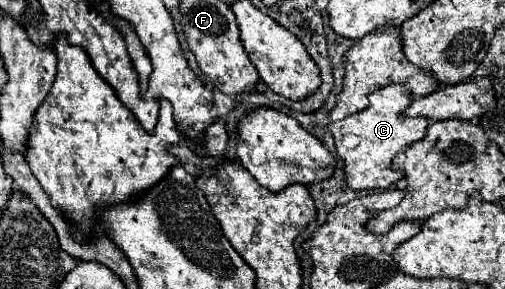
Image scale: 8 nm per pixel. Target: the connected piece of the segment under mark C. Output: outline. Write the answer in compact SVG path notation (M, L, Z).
M387 85L369 95L369 107L365 111L353 113L343 121L329 123L329 131L337 143L337 155L343 159L345 167L345 183L349 189L389 189L399 179L403 179L401 171L391 169L393 157L425 137L429 119L403 117L403 111L411 103L411 93L401 85Z

